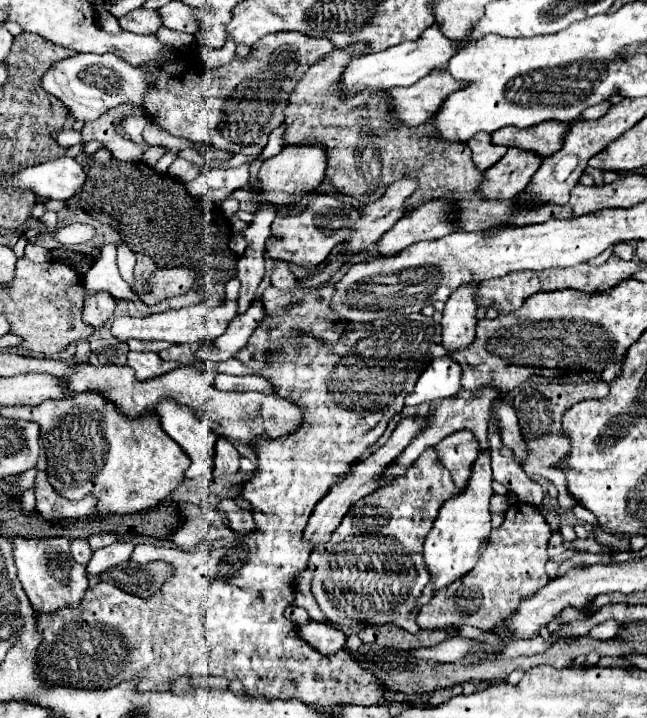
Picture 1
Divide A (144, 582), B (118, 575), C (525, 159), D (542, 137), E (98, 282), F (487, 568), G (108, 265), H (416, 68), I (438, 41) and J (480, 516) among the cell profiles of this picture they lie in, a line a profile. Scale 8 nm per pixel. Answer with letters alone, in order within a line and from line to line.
A B
C
D
E G
F
H I
J

